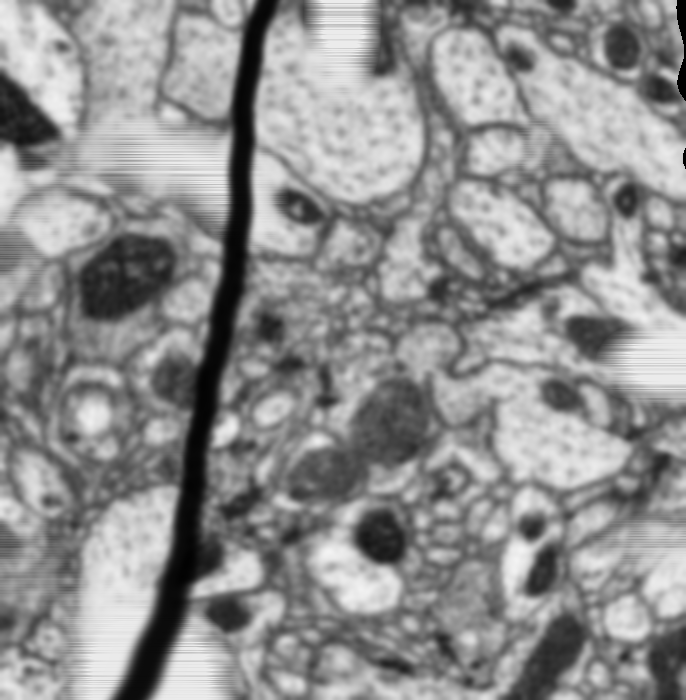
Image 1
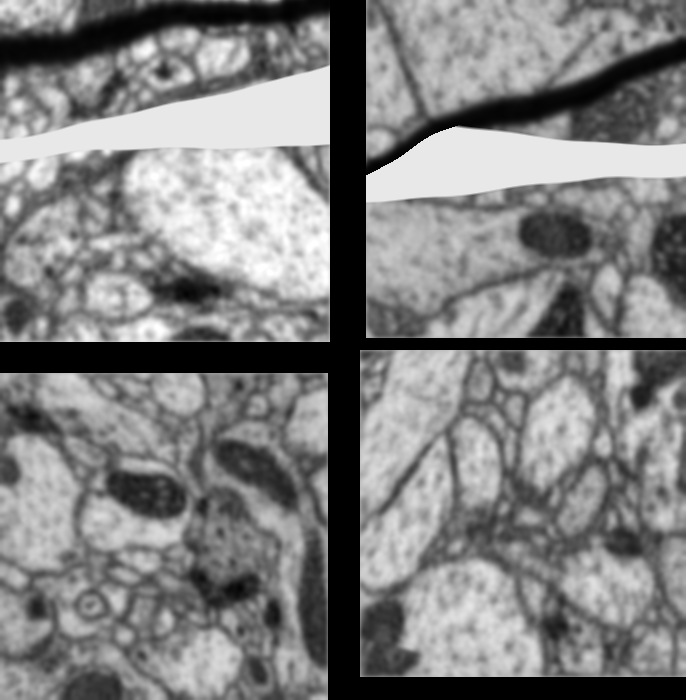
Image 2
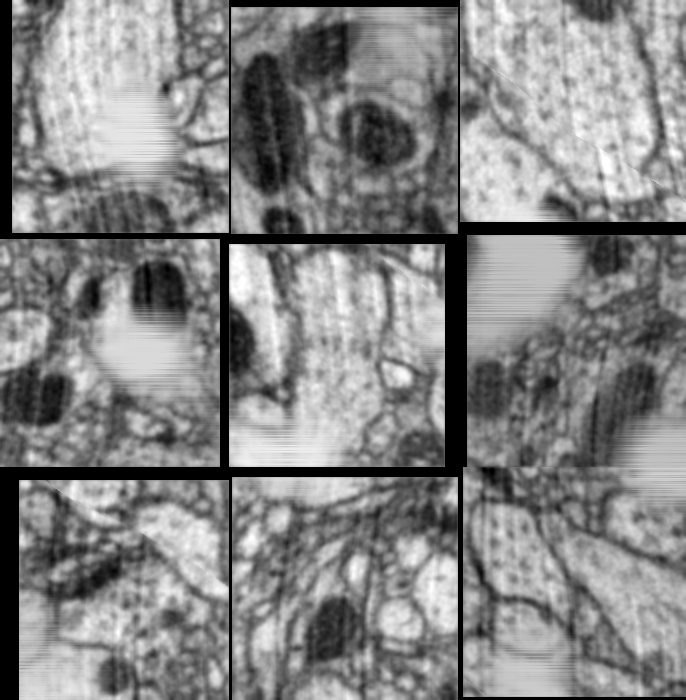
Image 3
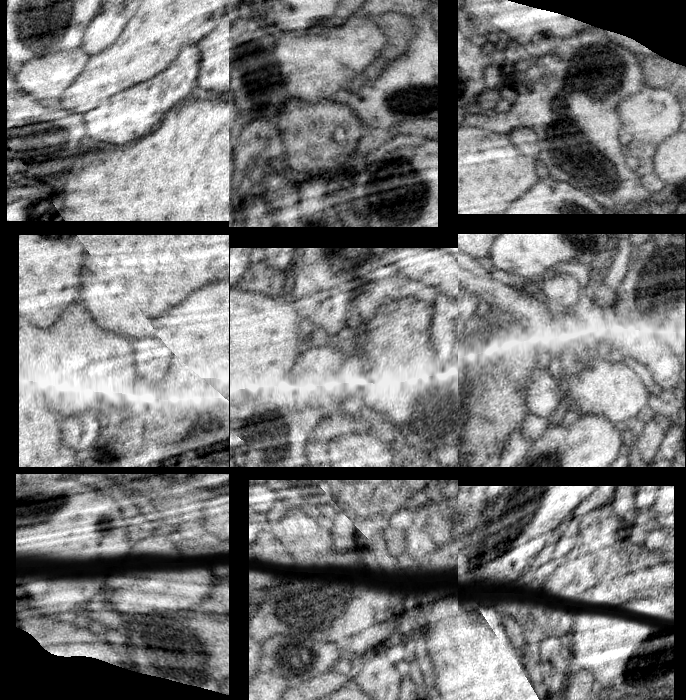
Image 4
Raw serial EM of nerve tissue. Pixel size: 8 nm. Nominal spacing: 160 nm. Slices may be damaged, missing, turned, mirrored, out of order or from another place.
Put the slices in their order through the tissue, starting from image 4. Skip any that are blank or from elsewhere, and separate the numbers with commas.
4, 2, 1, 3

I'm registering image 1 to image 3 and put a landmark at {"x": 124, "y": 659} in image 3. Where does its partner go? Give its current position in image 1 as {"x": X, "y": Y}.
{"x": 564, "y": 376}

